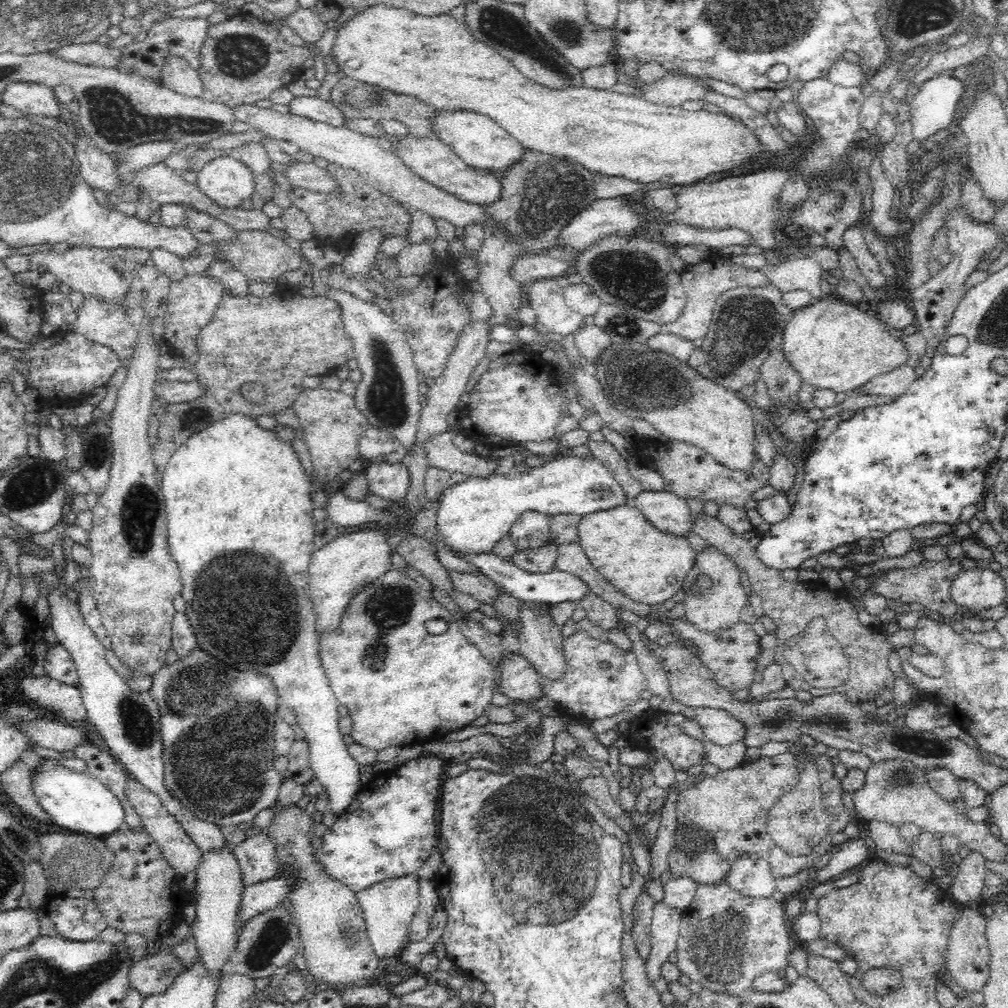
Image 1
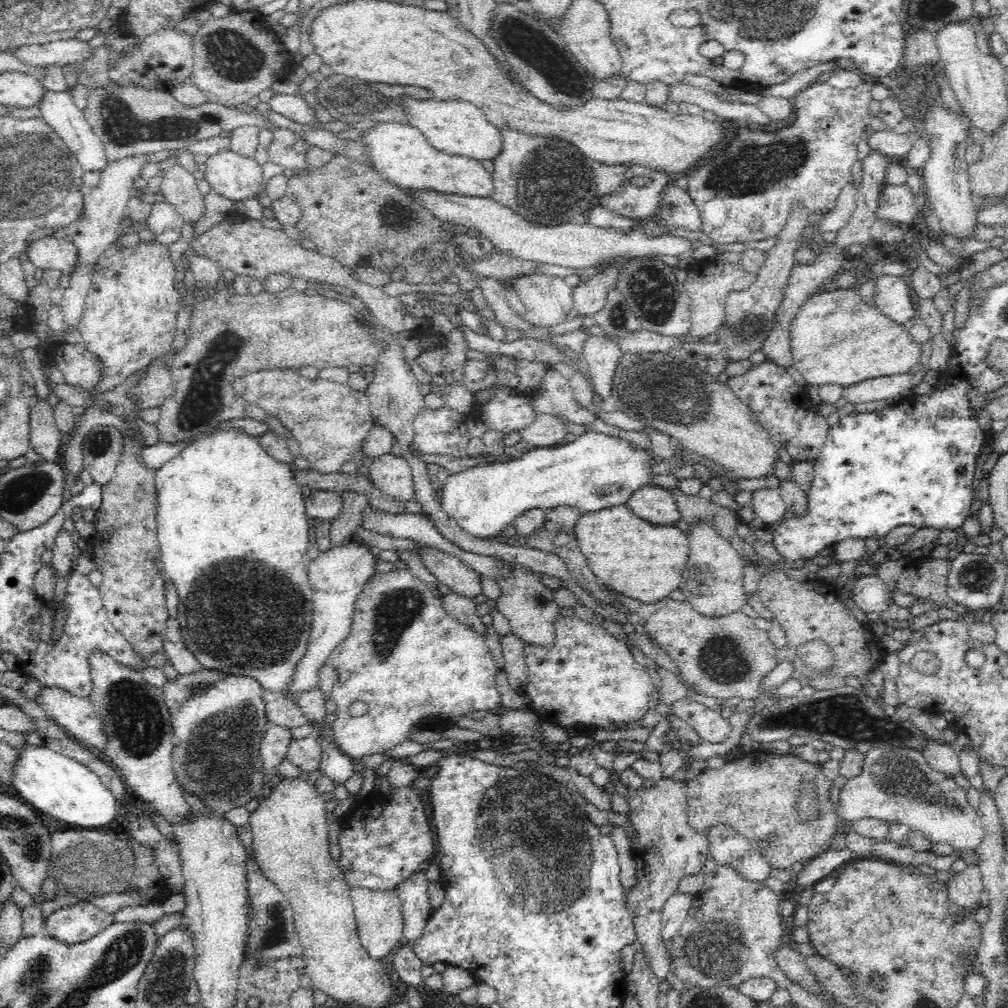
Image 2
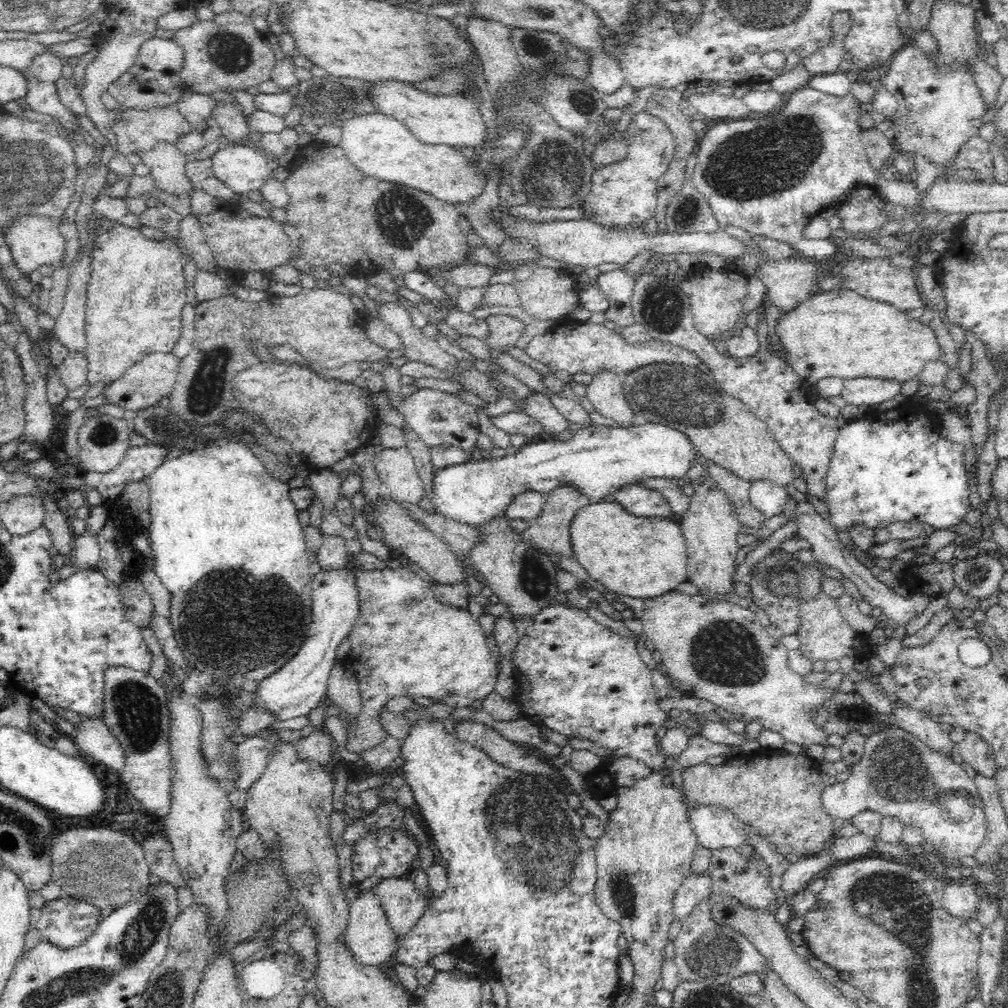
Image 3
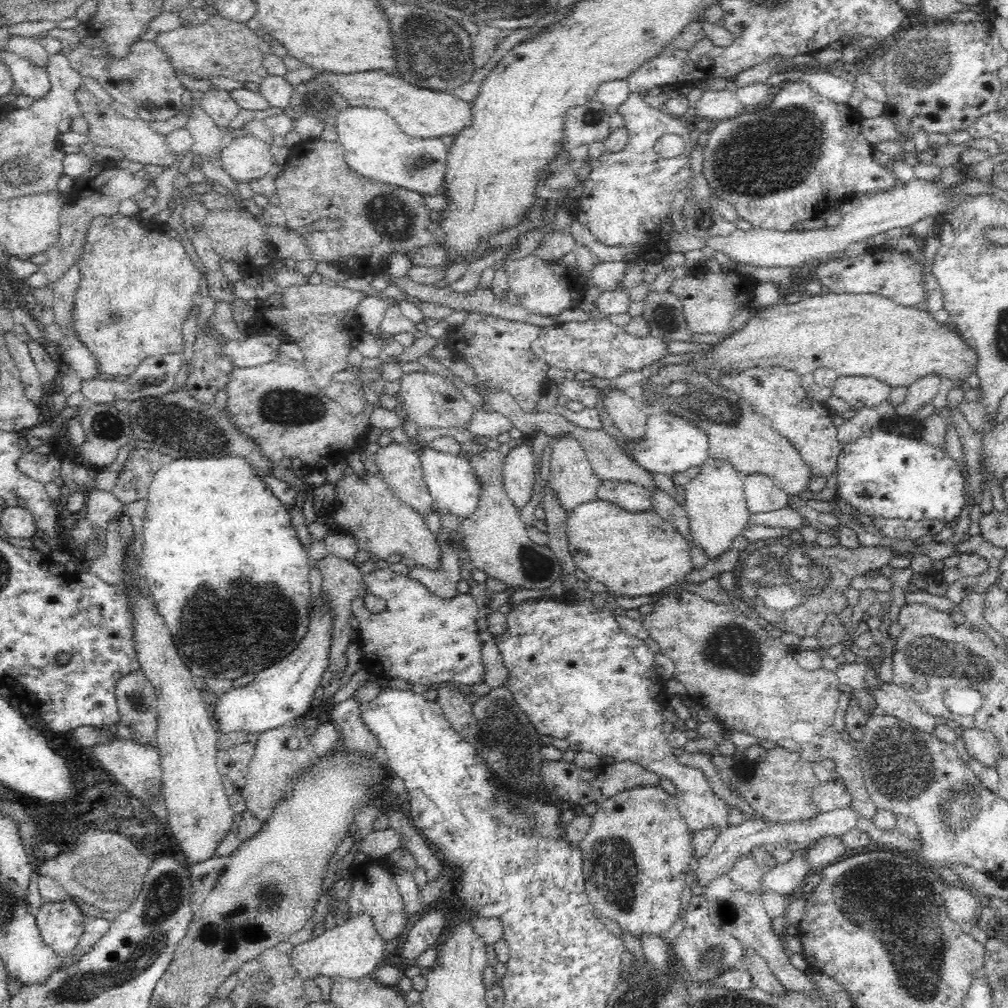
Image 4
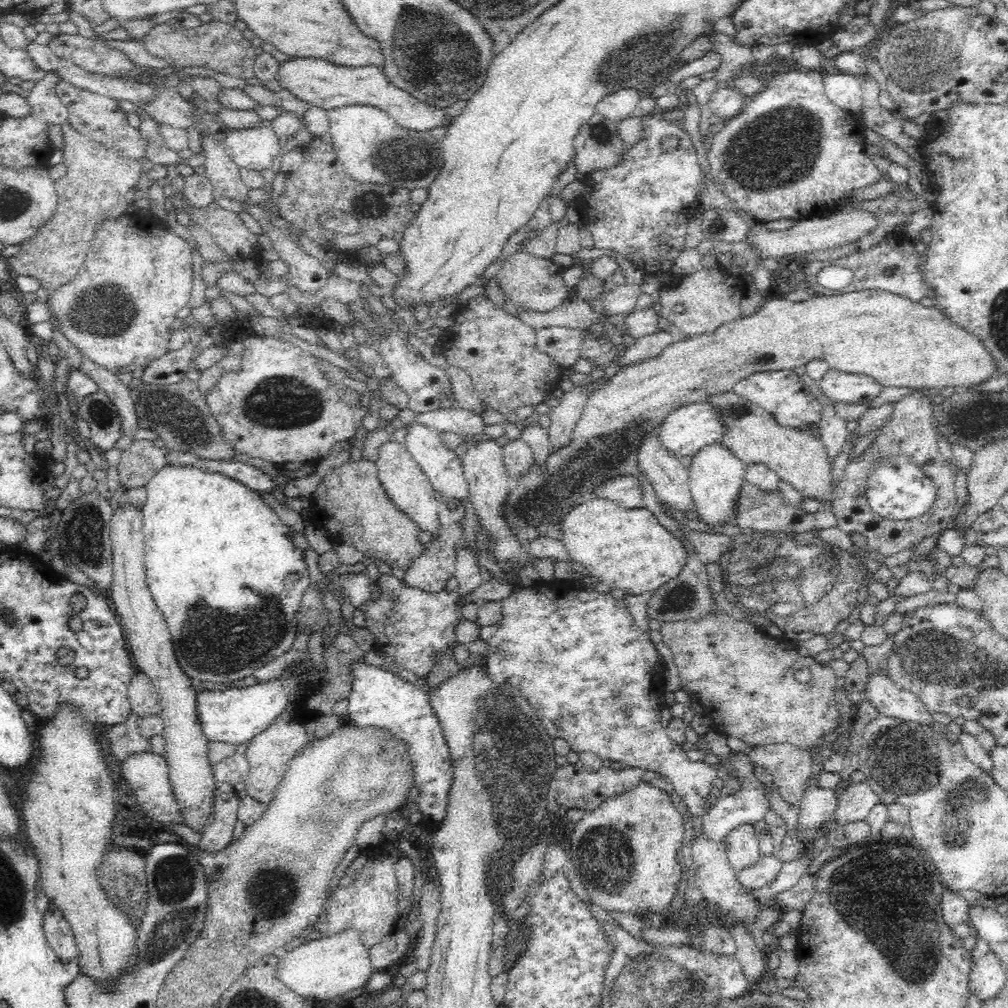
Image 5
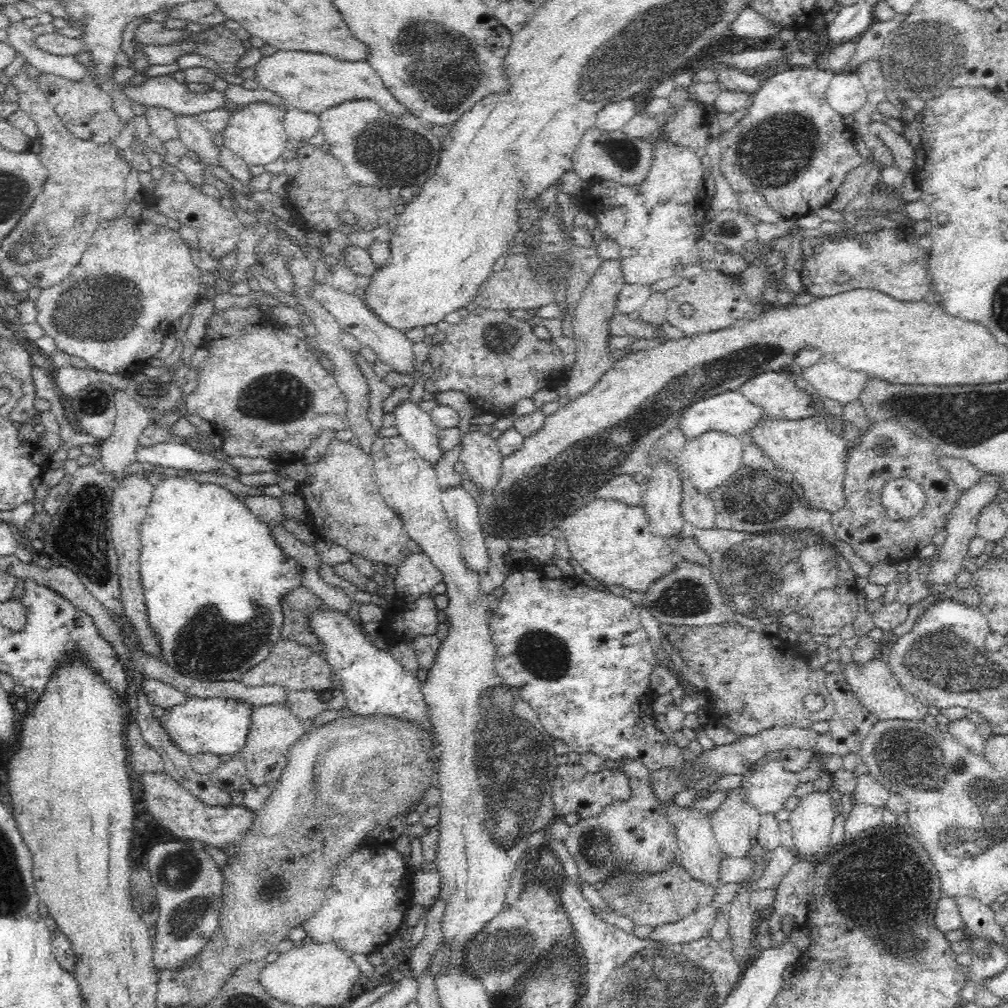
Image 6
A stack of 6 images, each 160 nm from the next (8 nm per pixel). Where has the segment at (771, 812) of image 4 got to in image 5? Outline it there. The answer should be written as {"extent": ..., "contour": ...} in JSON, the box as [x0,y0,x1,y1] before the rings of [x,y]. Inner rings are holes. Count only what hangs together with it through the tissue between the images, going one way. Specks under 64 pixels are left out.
{"extent":[750,743,813,807],"contour":[[[788,743],[755,746],[750,750],[750,759],[753,766],[763,766],[773,776],[779,795],[794,807],[799,807],[802,795],[808,788],[806,780],[812,775],[813,755]]]}

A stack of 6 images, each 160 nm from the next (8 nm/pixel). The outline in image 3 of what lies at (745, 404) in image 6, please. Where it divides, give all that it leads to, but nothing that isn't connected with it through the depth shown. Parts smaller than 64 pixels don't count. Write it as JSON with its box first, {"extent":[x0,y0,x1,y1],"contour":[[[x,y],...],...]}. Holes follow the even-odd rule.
{"extent":[431,421,696,525],"contour":[[[640,421],[631,427],[608,427],[592,424],[585,429],[577,428],[576,434],[568,442],[556,440],[525,444],[518,452],[500,458],[484,459],[473,456],[460,464],[447,466],[434,473],[431,500],[436,512],[446,518],[481,525],[495,516],[504,515],[515,496],[524,491],[538,491],[547,496],[557,486],[574,485],[578,491],[590,498],[590,502],[613,501],[615,490],[625,486],[646,482],[648,478],[684,480],[690,466],[696,460],[696,449],[682,431],[652,421]]]}

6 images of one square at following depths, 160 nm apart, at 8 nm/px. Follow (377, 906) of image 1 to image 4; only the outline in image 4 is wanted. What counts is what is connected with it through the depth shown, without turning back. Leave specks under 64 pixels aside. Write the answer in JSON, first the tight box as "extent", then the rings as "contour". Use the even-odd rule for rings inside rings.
{"extent":[290,912,386,980],"contour":[[[360,912],[339,922],[332,929],[318,937],[294,946],[290,952],[290,964],[304,980],[312,980],[316,976],[328,978],[364,978],[383,964],[386,952],[385,939],[374,930],[372,917],[367,912]]]}

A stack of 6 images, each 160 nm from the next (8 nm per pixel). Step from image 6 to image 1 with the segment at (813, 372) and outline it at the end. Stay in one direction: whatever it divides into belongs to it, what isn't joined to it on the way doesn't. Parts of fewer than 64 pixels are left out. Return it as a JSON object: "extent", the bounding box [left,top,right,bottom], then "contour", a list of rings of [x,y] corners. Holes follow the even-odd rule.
{"extent":[859,365,917,396],"contour":[[[902,365],[890,372],[880,374],[859,386],[859,390],[870,396],[902,396],[917,379],[914,368]]]}

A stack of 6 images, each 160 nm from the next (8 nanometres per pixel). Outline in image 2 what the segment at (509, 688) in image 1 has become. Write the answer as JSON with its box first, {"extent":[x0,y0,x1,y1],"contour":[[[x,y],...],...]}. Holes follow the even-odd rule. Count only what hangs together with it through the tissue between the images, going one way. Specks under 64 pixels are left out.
{"extent":[500,631,528,694],"contour":[[[509,631],[501,637],[500,644],[504,657],[504,669],[508,674],[508,683],[516,692],[523,694],[526,692],[526,684],[528,683],[528,666],[523,650],[524,641]]]}

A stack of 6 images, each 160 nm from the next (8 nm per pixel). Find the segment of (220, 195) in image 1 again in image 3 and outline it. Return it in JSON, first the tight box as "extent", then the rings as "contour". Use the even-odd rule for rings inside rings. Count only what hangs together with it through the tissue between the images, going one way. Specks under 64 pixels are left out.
{"extent":[211,143,272,196],"contour":[[[242,143],[218,149],[211,159],[214,176],[240,196],[245,196],[250,190],[259,190],[272,174],[270,159],[258,149]]]}

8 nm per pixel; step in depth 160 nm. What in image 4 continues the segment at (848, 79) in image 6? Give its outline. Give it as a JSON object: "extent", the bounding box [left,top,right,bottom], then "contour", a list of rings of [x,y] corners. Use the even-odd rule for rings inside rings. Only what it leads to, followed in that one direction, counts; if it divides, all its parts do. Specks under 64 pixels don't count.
{"extent":[800,72,854,104],"contour":[[[828,72],[804,74],[800,80],[808,83],[812,90],[830,99],[832,102],[844,104],[854,94],[854,83]]]}

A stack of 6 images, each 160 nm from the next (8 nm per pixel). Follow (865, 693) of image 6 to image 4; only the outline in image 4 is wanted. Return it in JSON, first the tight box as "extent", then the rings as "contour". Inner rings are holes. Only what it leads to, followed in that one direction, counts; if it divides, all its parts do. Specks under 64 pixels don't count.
{"extent":[874,682,937,735],"contour":[[[880,682],[874,691],[874,699],[881,714],[898,718],[918,730],[934,735],[937,727],[935,717],[923,712],[900,686]]]}

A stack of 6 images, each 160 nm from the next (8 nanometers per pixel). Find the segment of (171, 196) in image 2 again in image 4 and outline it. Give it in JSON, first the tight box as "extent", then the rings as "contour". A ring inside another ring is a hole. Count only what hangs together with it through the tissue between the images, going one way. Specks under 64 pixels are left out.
{"extent":[75,86,176,172],"contour":[[[80,86],[75,90],[75,99],[80,103],[82,111],[81,116],[83,116],[89,124],[89,130],[87,132],[89,142],[100,146],[112,146],[112,148],[120,150],[120,152],[124,154],[126,160],[132,160],[132,162],[138,162],[142,165],[154,164],[156,166],[163,166],[163,168],[165,168],[163,172],[167,172],[167,168],[174,162],[176,153],[169,148],[164,135],[152,131],[149,121],[140,118],[126,118],[125,115],[117,112],[112,107],[111,103],[98,100],[98,98],[84,86]]]}

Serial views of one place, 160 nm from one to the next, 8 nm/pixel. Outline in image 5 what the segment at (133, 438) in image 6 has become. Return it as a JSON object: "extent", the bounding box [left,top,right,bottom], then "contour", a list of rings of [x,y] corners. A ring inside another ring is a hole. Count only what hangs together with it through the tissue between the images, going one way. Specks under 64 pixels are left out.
{"extent":[78,357,139,451],"contour":[[[83,357],[83,359],[78,370],[92,378],[99,390],[113,400],[120,415],[121,435],[116,441],[115,448],[122,451],[128,450],[132,446],[132,437],[136,434],[136,428],[139,427],[138,413],[130,396],[129,386],[124,385],[117,374],[92,362],[89,358]]]}

